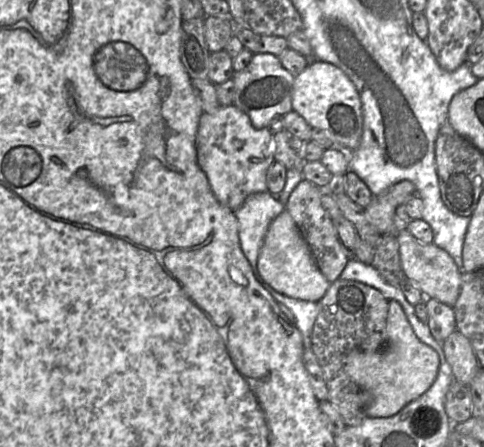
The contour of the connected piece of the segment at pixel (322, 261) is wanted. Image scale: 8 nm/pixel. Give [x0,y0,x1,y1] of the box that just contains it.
[285,179,353,283]

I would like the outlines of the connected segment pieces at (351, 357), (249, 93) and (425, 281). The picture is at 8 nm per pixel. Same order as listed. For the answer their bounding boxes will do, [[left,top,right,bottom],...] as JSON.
[[343,300,440,417],[232,53,294,128],[396,228,463,307]]

